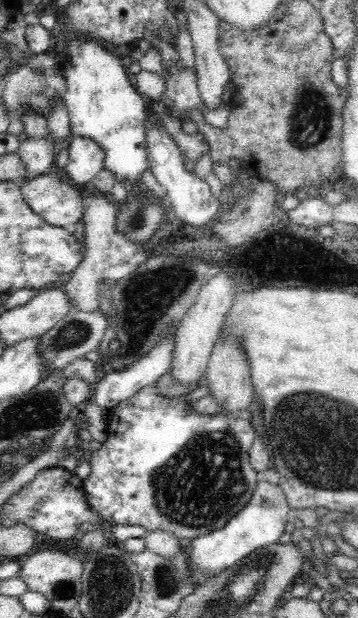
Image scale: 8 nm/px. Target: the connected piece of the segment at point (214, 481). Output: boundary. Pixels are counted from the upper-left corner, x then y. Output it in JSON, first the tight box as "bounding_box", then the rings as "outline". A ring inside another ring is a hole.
{"bounding_box":[83,384,260,540],"outline":[[[154,384],[144,387],[136,395],[132,395],[129,399],[118,403],[116,407],[106,412],[108,437],[105,442],[102,442],[100,449],[92,451],[89,462],[92,471],[83,479],[85,498],[90,509],[99,515],[101,521],[107,521],[110,524],[118,523],[118,525],[142,525],[147,531],[162,530],[178,539],[193,540],[200,535],[206,535],[224,527],[224,524],[250,501],[260,477],[252,468],[249,459],[251,445],[257,436],[256,430],[248,420],[248,415],[236,418],[226,416],[226,414],[200,415],[192,410],[192,406],[192,403],[186,401],[183,396],[167,399],[167,397],[159,395],[157,385]]]}

